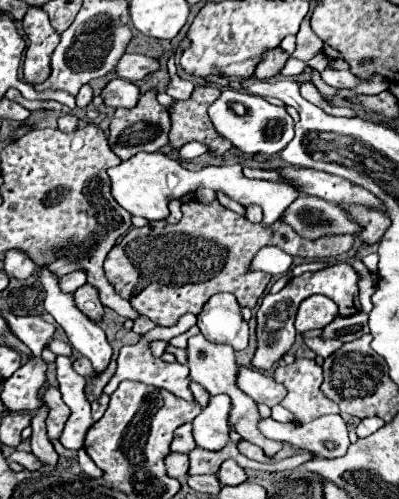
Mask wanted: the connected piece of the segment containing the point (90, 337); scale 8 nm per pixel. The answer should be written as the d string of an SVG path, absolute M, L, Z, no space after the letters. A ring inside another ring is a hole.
M38 268L38 276L40 276L40 282L42 282L44 290L46 290L44 308L54 316L56 324L60 324L64 328L64 332L68 334L68 340L70 340L72 348L78 350L82 356L86 356L92 362L92 366L96 368L96 372L104 372L106 366L108 366L108 362L110 362L110 356L112 356L112 346L108 344L104 330L94 320L88 320L88 316L84 316L76 308L74 294L66 294L66 292L60 290L60 286L58 286L60 278L54 272L48 272L46 268Z

